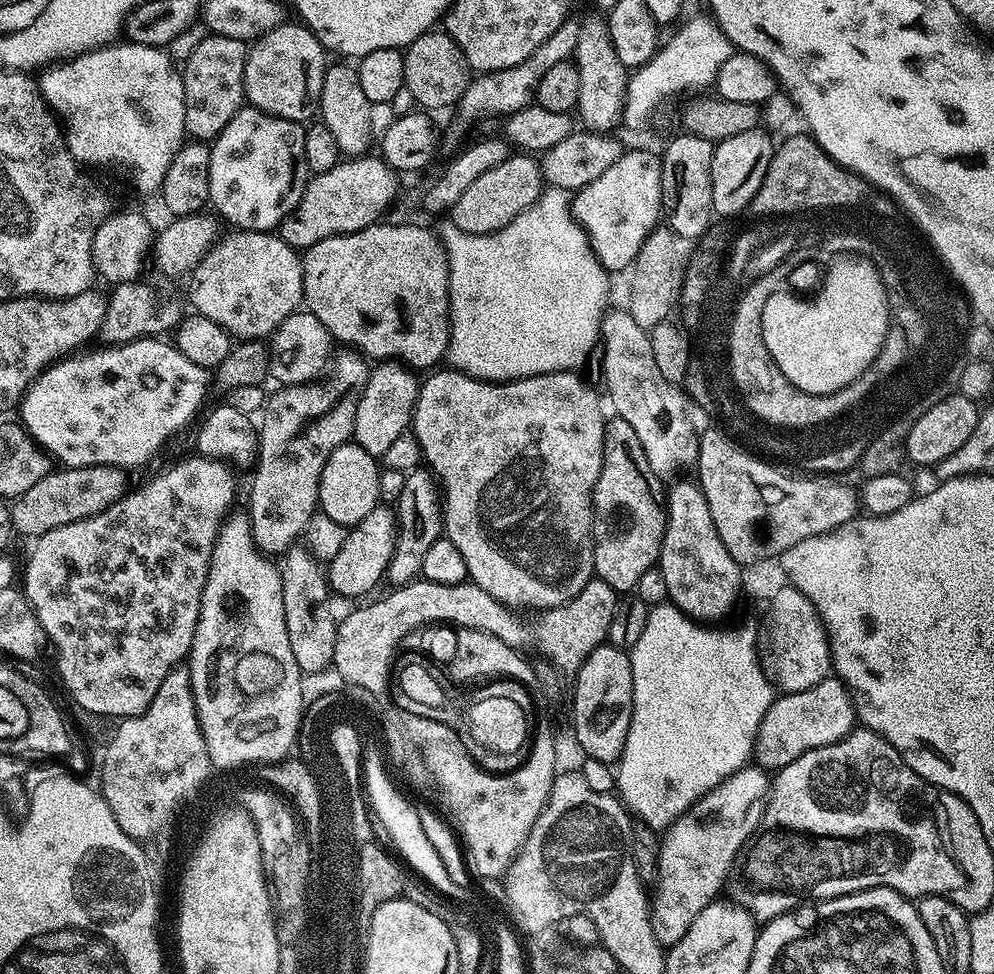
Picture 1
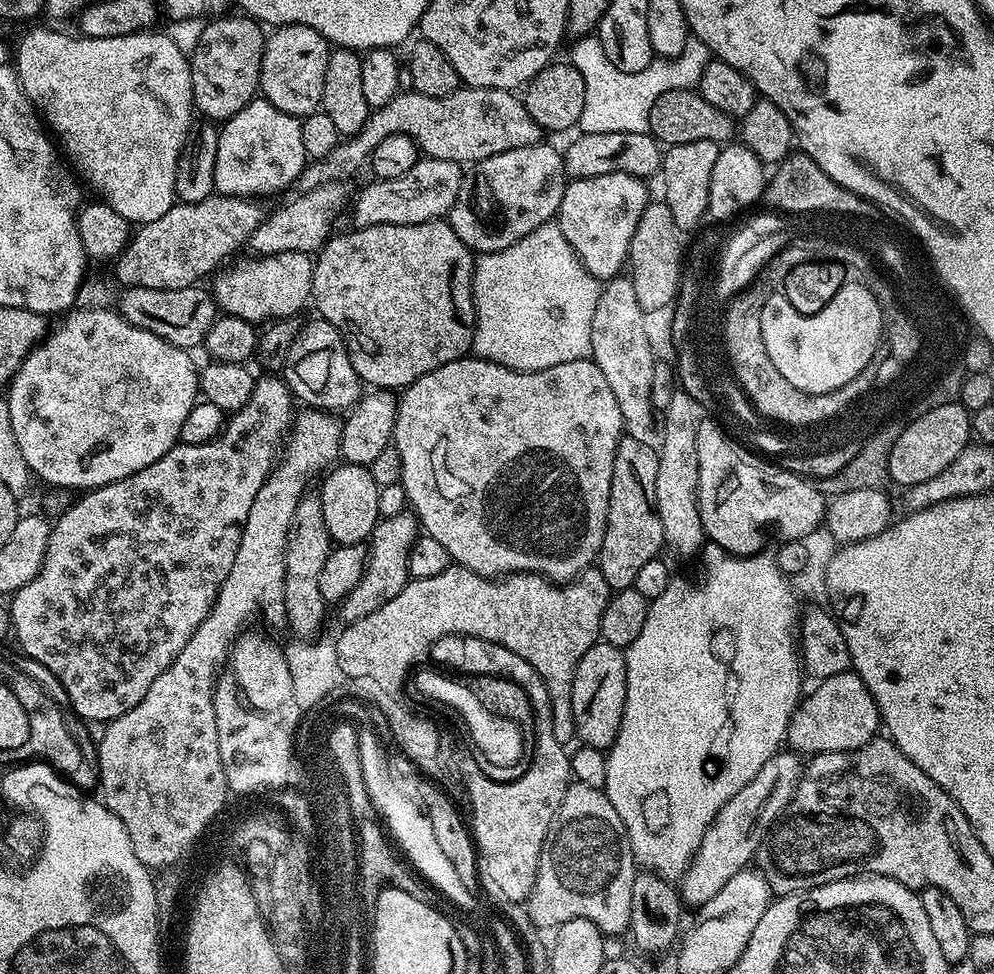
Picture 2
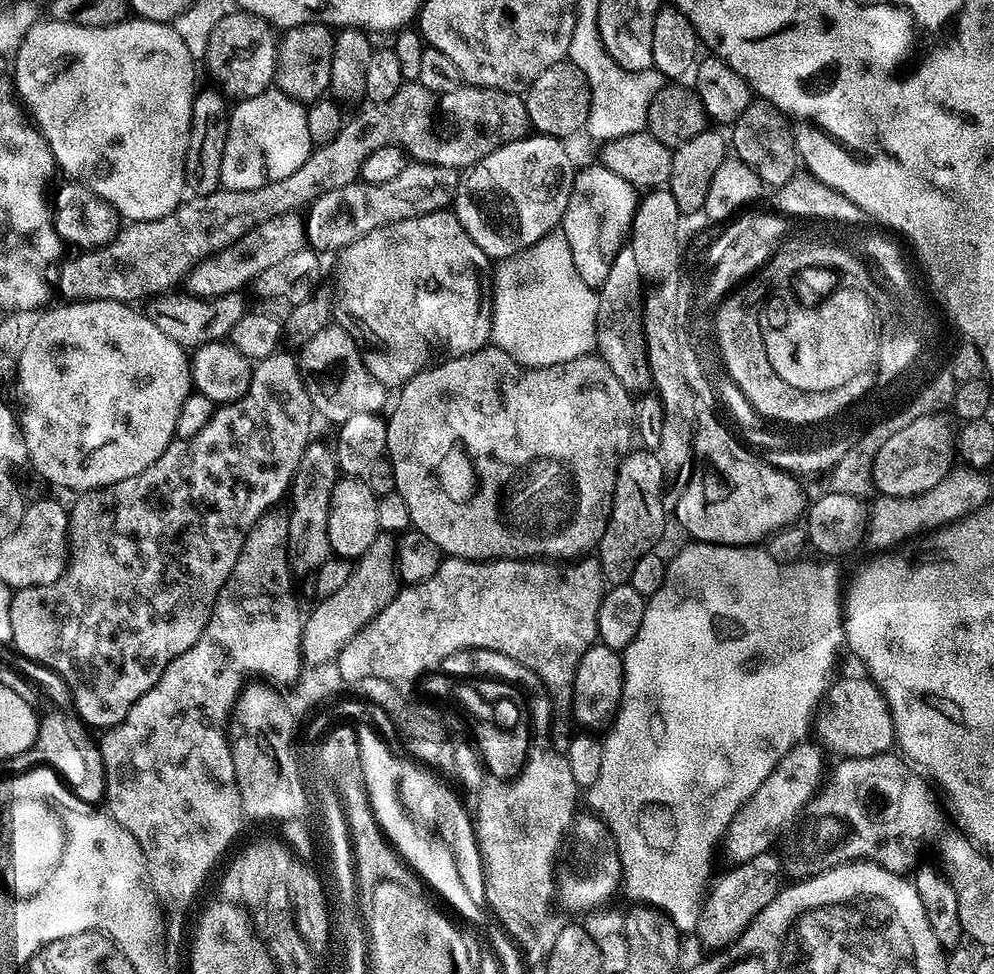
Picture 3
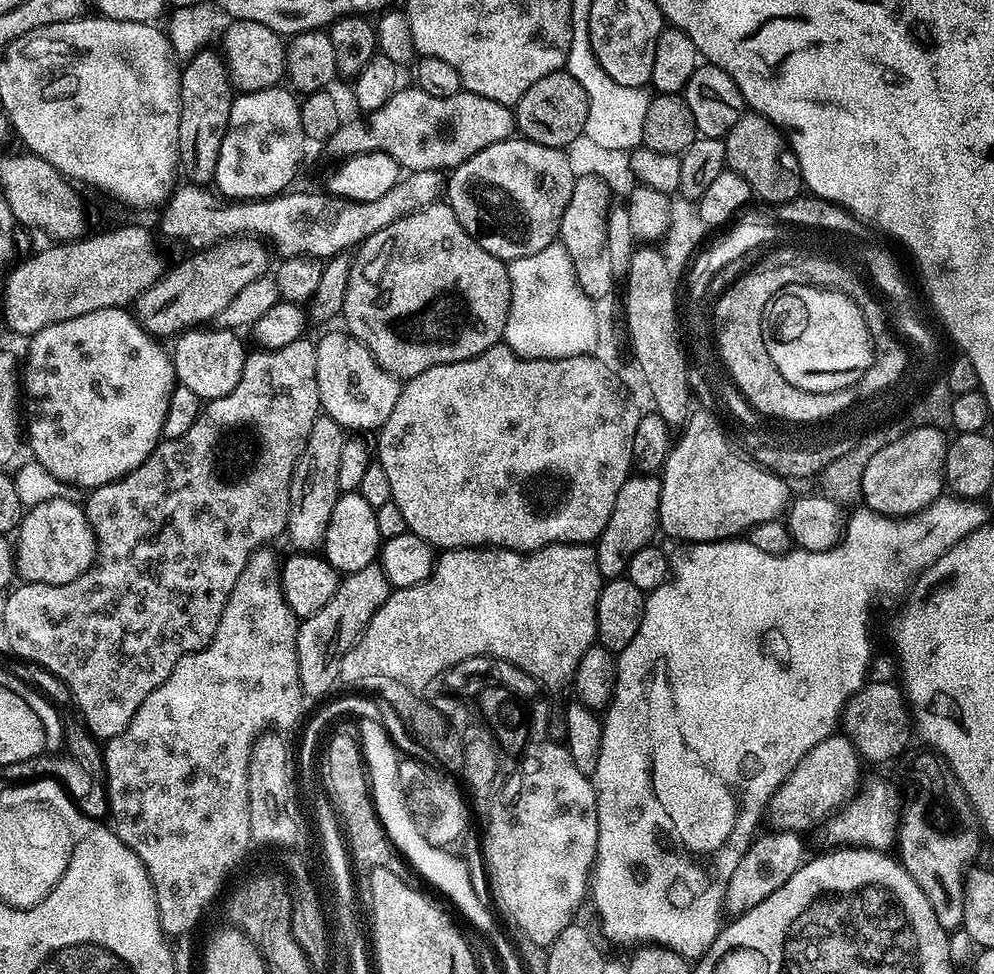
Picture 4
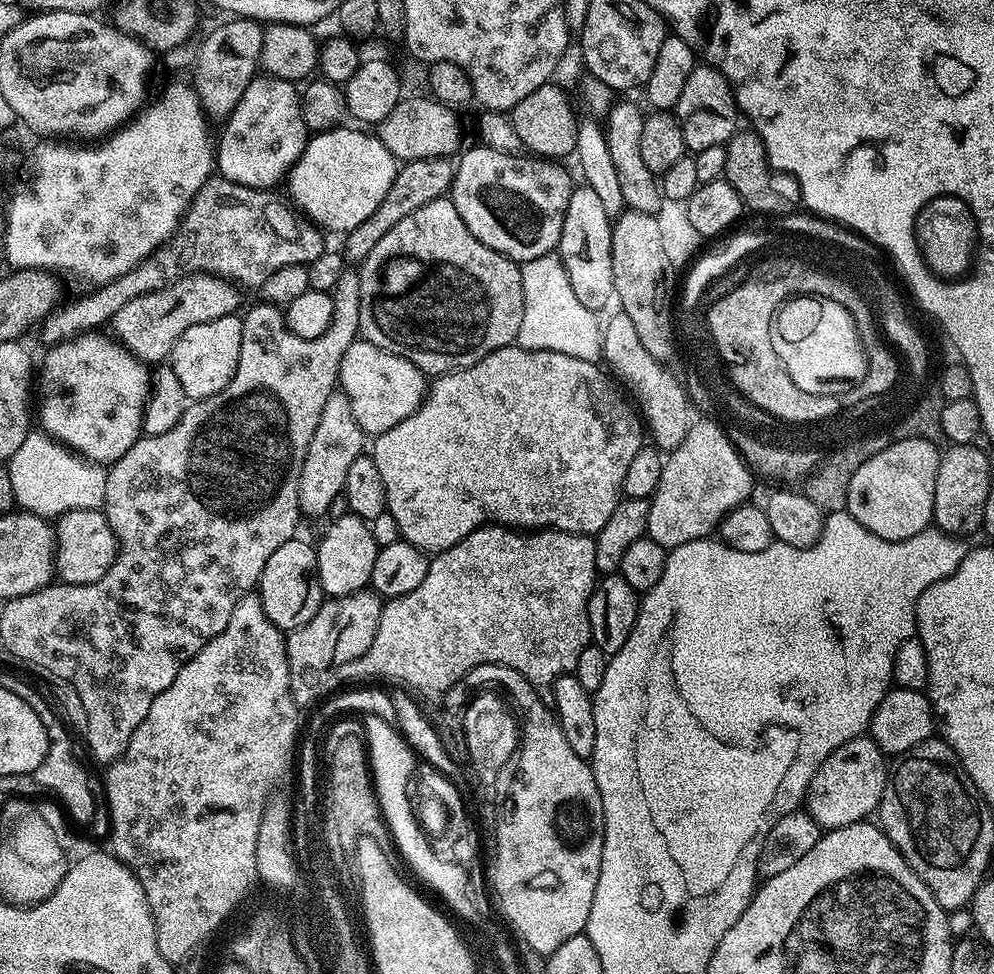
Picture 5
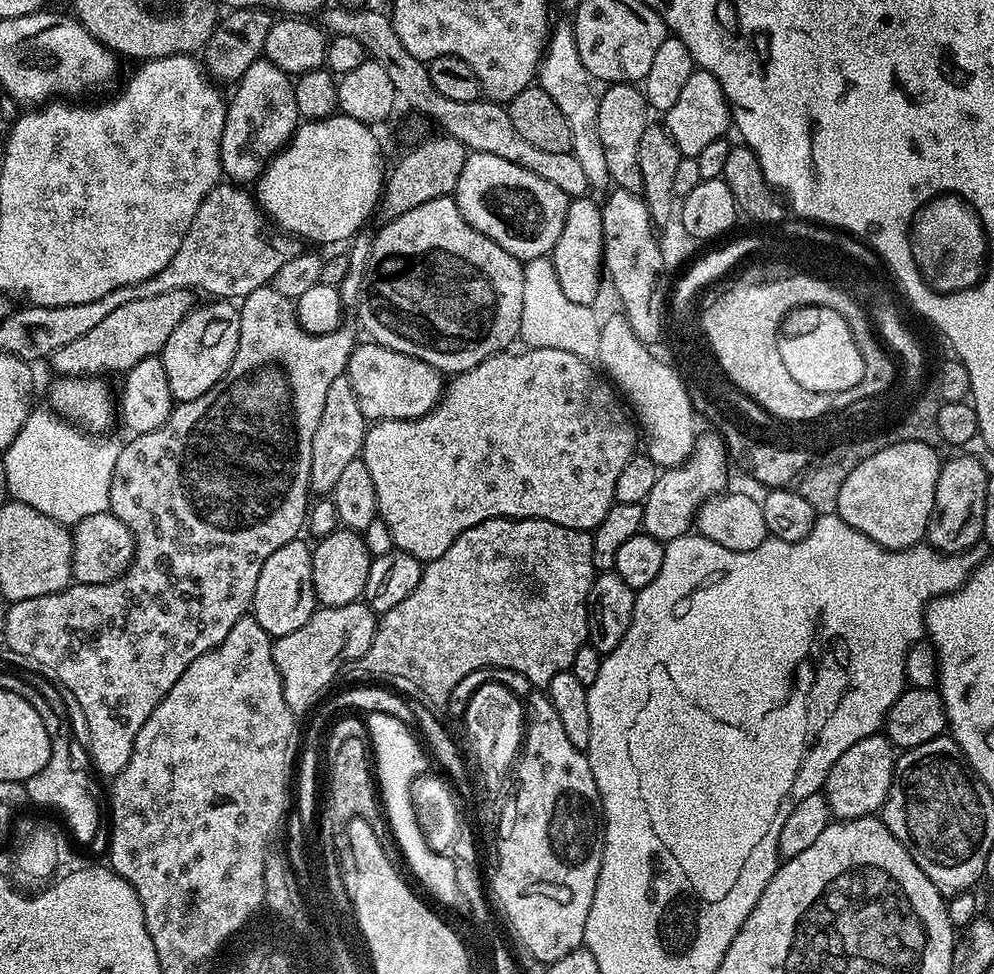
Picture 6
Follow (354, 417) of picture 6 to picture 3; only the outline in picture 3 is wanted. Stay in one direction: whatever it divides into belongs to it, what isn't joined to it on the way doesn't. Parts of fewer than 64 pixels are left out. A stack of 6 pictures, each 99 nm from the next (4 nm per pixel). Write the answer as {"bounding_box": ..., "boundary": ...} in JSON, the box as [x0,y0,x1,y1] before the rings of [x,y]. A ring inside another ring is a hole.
{"bounding_box":[286,438,338,574],"boundary":[[[319,438],[313,439],[306,446],[298,462],[298,470],[292,479],[290,501],[292,509],[286,512],[288,522],[288,562],[297,573],[308,571],[309,574],[319,570],[333,555],[330,546],[330,498],[338,479],[336,453],[328,448]]]}

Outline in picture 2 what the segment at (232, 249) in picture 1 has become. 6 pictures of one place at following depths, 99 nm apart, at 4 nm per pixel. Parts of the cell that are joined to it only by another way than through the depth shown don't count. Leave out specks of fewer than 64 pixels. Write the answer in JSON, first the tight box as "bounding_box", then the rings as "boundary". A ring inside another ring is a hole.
{"bounding_box":[214,252,314,326],"boundary":[[[283,252],[273,256],[256,256],[251,259],[244,260],[233,268],[225,267],[215,277],[217,280],[214,295],[216,307],[221,313],[237,316],[246,322],[260,326],[265,322],[282,320],[286,316],[296,316],[299,308],[304,303],[306,305],[309,303],[312,294],[314,263],[309,253]]]}

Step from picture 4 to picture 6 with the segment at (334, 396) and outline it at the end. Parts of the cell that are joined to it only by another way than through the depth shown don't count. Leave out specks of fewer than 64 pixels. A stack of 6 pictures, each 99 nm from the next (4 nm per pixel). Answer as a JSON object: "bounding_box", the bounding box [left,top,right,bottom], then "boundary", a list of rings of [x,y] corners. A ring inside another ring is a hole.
{"bounding_box":[346,342,446,420],"boundary":[[[375,342],[367,343],[357,343],[346,369],[365,420],[416,420],[439,404],[444,395],[446,380],[438,369],[410,354],[390,350]]]}

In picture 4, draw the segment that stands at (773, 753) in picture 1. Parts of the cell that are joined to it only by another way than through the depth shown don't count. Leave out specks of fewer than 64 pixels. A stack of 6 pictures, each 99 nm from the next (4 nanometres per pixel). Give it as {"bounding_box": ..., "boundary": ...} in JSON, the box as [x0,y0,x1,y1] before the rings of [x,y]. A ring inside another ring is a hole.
{"bounding_box":[842,683,914,764],"boundary":[[[865,683],[848,700],[848,707],[842,717],[842,728],[867,763],[869,760],[872,764],[884,764],[902,755],[912,736],[914,740],[914,721],[905,693],[897,685],[896,689],[892,684],[872,683]]]}

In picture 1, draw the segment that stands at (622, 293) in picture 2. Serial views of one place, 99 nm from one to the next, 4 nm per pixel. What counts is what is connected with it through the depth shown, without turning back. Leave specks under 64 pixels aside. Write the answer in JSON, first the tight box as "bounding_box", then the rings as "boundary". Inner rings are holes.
{"bounding_box":[599,310,700,478],"boundary":[[[609,310],[604,313],[604,321],[600,324],[599,343],[602,345],[602,348],[604,344],[604,384],[608,387],[608,396],[612,399],[613,406],[616,407],[614,409],[615,415],[622,417],[626,422],[630,422],[630,427],[633,428],[634,434],[638,434],[638,442],[642,442],[642,450],[646,450],[646,458],[650,462],[650,470],[654,470],[654,474],[658,477],[667,478],[671,472],[676,471],[683,464],[691,465],[695,461],[700,449],[700,442],[697,429],[692,429],[692,420],[688,417],[687,408],[688,406],[690,408],[690,404],[686,399],[685,393],[677,385],[666,382],[666,378],[662,378],[662,373],[658,371],[658,366],[654,362],[654,350],[650,350],[649,333],[642,326],[638,326],[638,322],[634,322],[634,318],[627,310],[620,310],[620,312]]]}

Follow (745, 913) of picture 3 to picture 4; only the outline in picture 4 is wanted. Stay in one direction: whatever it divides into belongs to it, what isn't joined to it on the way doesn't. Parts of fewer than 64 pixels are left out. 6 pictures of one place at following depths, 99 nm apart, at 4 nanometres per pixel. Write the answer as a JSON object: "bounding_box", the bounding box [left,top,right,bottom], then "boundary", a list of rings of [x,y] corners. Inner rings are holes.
{"bounding_box":[725,830,806,914],"boundary":[[[768,830],[768,833],[757,835],[752,845],[746,850],[742,862],[738,862],[734,875],[730,878],[725,903],[729,913],[739,914],[758,906],[762,898],[770,898],[778,886],[785,884],[806,859],[804,853],[805,837],[799,832],[785,830]]]}

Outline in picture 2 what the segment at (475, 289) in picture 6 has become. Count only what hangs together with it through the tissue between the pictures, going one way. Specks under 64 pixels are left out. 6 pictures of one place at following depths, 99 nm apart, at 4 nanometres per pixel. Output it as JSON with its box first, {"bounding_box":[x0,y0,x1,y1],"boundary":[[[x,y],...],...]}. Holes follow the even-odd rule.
{"bounding_box":[310,219,476,390],"boundary":[[[447,219],[410,226],[379,224],[351,231],[333,235],[319,249],[312,266],[310,300],[320,311],[319,319],[330,322],[342,334],[361,381],[376,390],[403,390],[422,374],[469,355],[476,333],[476,307],[472,301],[474,253],[454,234]]]}

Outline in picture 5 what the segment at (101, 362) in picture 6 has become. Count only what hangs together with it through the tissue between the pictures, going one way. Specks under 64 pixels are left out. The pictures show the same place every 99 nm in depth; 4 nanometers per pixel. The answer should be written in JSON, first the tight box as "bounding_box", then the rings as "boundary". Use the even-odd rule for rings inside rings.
{"bounding_box":[110,272,241,366],"boundary":[[[197,272],[173,280],[153,292],[130,298],[130,302],[126,302],[126,306],[122,306],[122,310],[112,317],[110,324],[116,327],[115,339],[129,352],[144,361],[145,365],[156,366],[171,357],[176,340],[186,334],[190,326],[233,315],[240,304],[239,291],[241,289],[228,278]]]}

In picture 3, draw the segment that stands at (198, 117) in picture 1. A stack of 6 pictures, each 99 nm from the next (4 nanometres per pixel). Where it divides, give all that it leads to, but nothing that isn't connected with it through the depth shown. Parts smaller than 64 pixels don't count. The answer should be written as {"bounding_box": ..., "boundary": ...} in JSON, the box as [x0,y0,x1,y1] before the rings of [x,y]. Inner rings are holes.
{"bounding_box":[203,11,278,102],"boundary":[[[230,11],[214,26],[203,57],[208,62],[209,74],[216,79],[215,87],[236,102],[254,98],[254,94],[262,94],[273,87],[278,58],[277,43],[278,36],[271,24],[248,12]]]}

